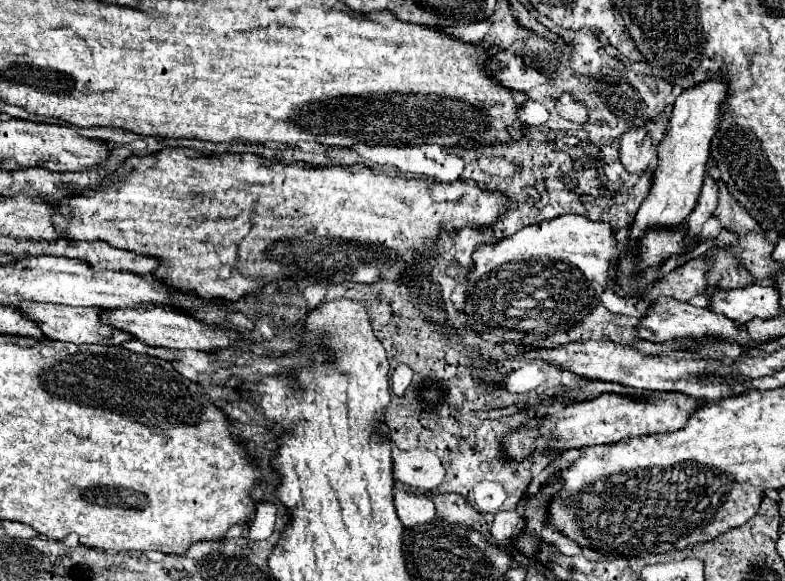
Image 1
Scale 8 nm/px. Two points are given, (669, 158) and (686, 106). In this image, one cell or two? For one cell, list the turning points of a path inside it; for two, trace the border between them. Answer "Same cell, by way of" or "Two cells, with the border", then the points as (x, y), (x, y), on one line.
Same cell, by way of (674, 127)

